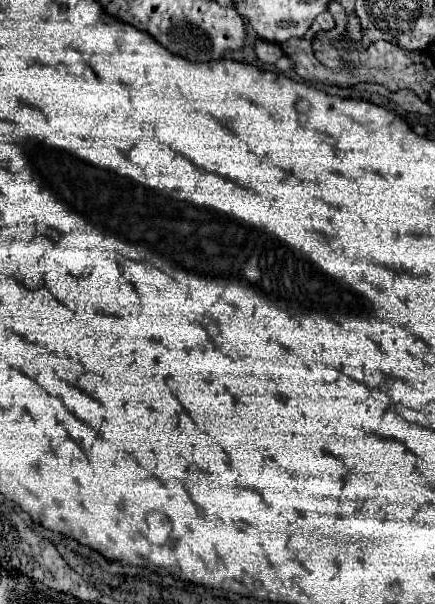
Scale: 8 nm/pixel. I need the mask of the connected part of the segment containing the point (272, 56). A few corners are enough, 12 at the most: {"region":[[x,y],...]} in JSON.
{"region":[[256,43],[256,55],[264,63],[276,63],[284,53],[280,45]]}

